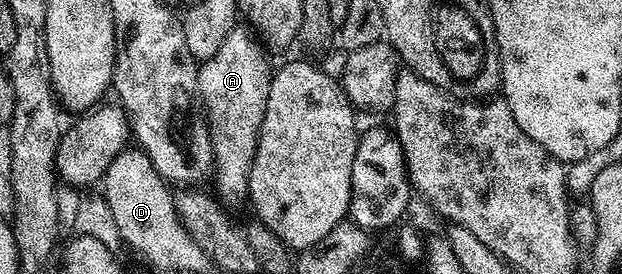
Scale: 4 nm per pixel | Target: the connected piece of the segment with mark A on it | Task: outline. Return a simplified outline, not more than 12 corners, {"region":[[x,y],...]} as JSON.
{"region":[[240,23],[198,69],[214,181],[244,191],[274,72]]}

